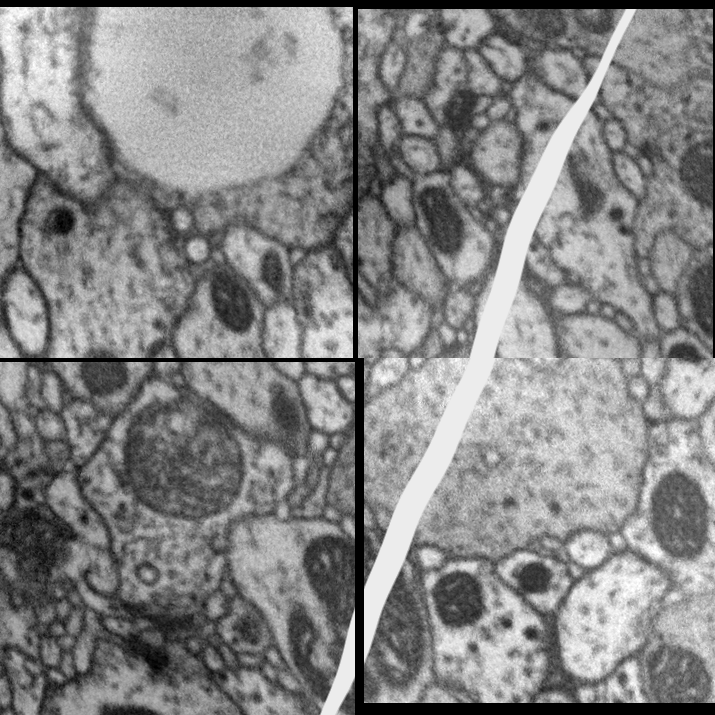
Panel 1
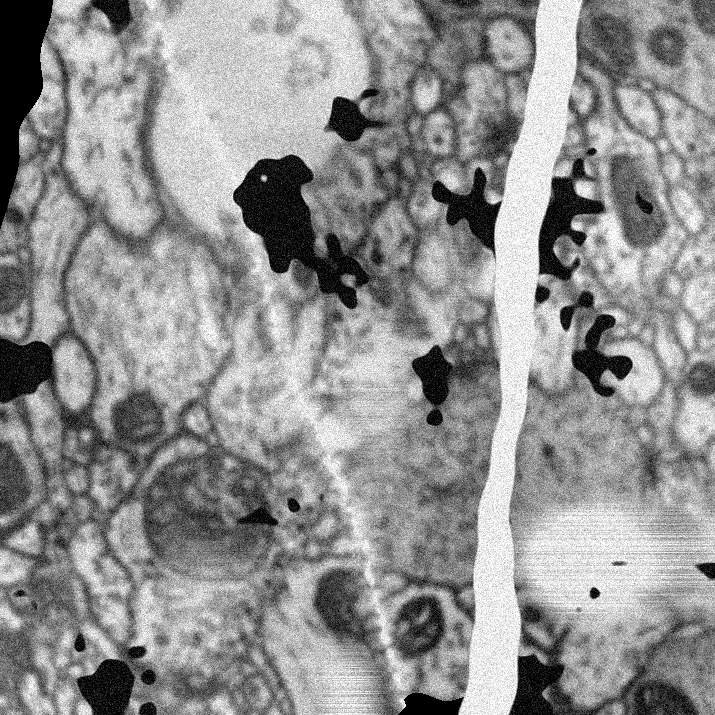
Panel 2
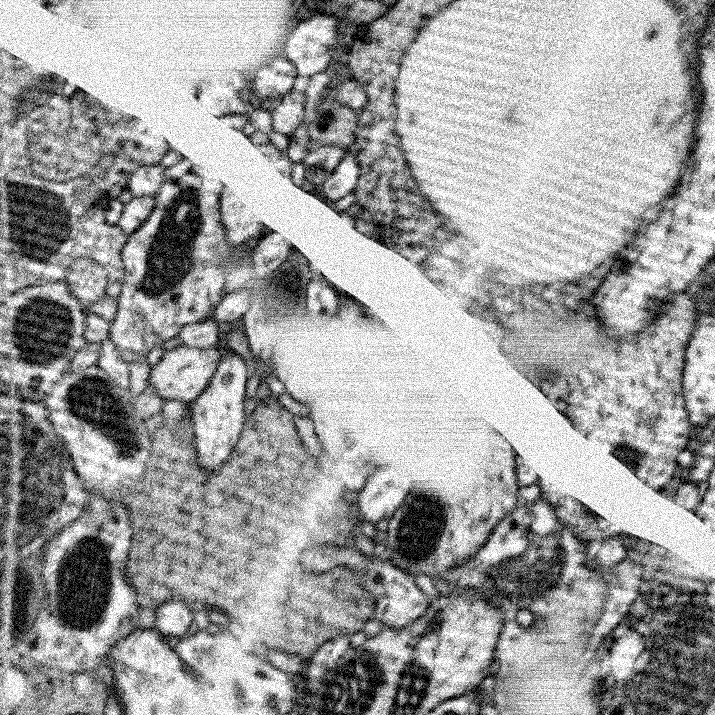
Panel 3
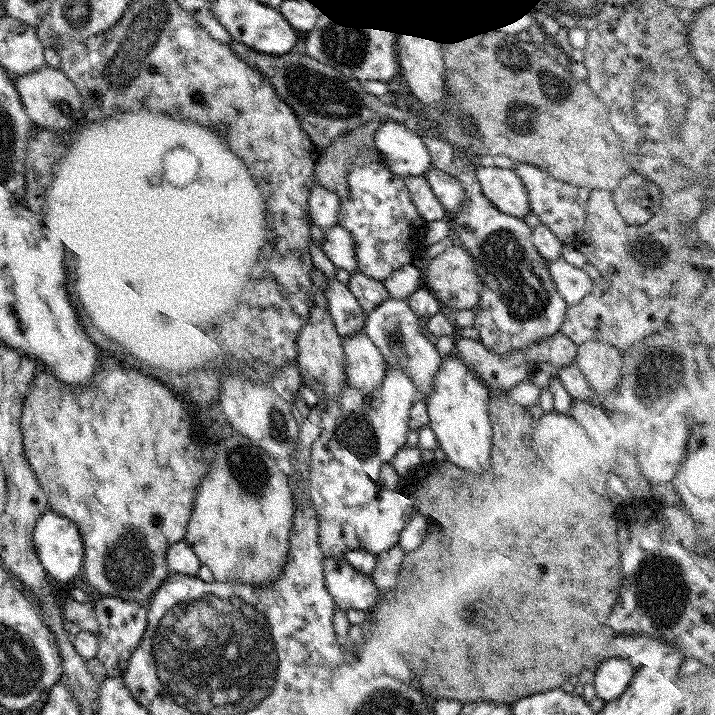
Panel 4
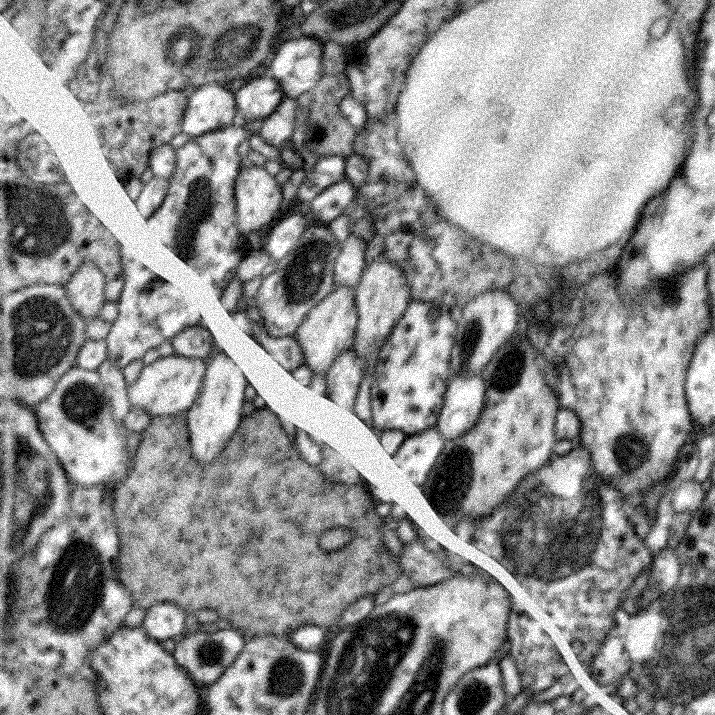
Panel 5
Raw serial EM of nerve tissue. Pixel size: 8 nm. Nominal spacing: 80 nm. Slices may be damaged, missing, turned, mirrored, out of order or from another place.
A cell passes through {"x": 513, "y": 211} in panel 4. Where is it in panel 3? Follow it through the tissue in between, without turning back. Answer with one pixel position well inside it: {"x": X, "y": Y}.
{"x": 225, "y": 92}

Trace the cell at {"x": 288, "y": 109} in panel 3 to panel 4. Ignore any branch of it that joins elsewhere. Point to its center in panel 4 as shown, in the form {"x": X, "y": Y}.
{"x": 425, "y": 203}

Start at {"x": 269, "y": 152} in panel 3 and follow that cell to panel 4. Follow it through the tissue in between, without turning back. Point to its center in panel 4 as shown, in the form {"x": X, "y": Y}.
{"x": 452, "y": 276}

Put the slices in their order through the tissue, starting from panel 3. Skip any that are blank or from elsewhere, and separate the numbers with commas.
3, 5, 1, 2, 4

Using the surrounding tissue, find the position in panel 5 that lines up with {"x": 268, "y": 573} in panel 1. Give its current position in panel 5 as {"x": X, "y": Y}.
{"x": 457, "y": 643}

